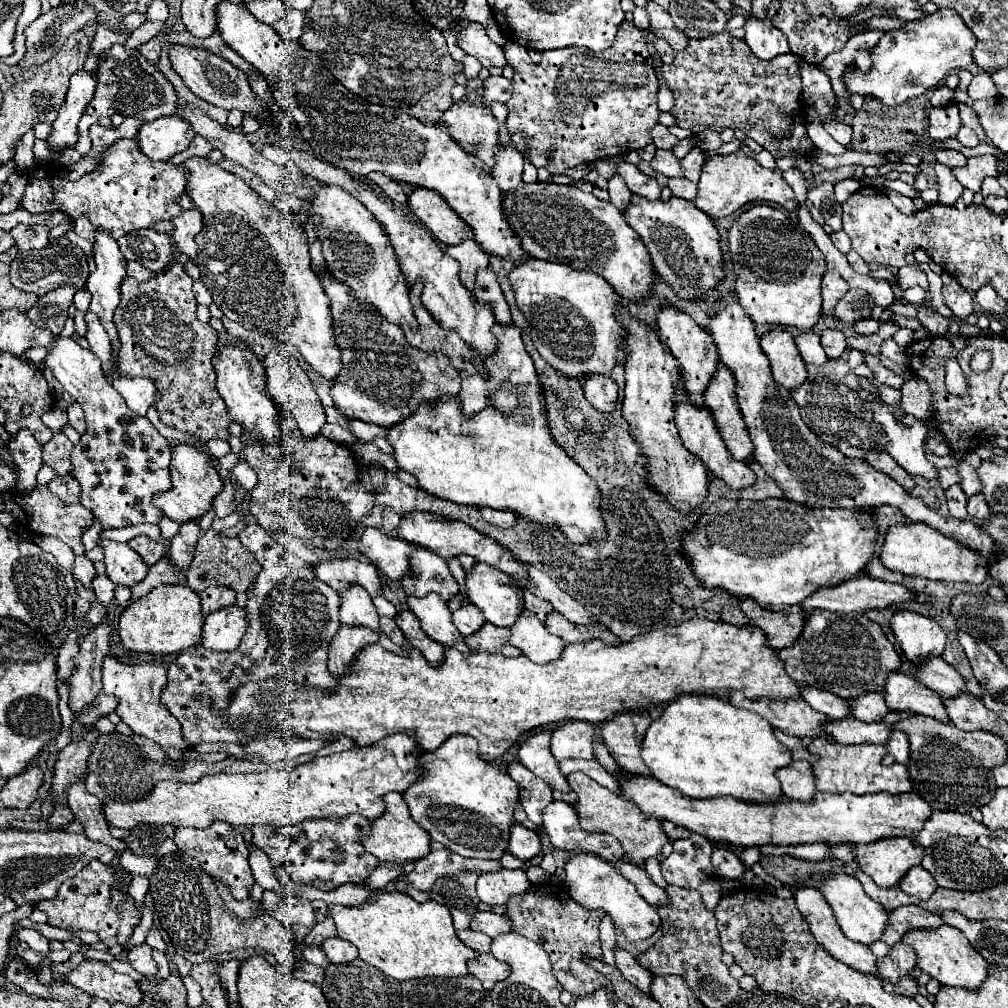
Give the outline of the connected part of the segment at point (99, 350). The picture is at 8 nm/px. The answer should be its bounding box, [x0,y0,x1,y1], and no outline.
[85,311,111,371]

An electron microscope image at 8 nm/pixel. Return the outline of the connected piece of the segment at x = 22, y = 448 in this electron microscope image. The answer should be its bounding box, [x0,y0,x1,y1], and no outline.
[9,429,41,495]

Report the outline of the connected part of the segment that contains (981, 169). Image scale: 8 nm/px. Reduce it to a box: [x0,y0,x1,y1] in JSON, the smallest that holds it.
[951,155,997,191]

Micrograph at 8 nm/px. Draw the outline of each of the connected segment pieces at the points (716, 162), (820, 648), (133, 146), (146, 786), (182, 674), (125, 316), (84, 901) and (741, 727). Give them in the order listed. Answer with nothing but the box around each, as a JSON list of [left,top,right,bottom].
[[695,149,799,219],[779,611,901,699],[23,139,187,231],[85,733,263,803],[161,525,341,747],[115,263,231,441],[37,861,141,947],[641,695,791,803]]

